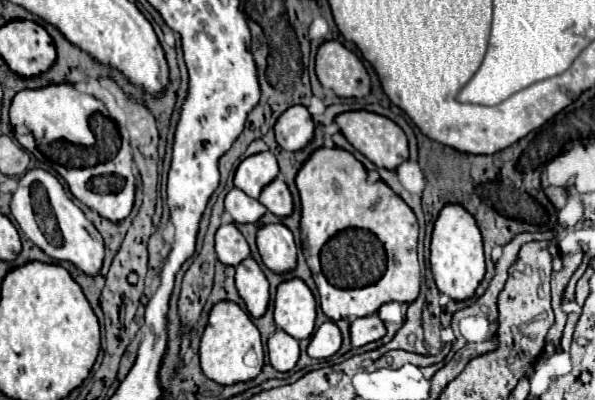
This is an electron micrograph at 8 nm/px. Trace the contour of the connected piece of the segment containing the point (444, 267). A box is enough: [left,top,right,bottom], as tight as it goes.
[431,203,485,301]

